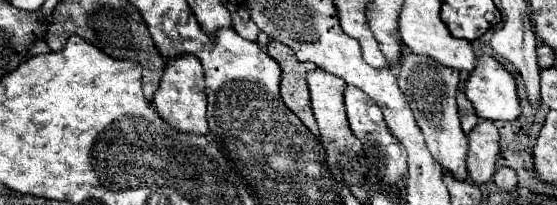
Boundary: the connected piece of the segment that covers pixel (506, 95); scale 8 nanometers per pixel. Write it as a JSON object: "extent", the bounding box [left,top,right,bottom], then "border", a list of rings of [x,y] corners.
{"extent":[464,54,520,120],"border":[[[484,54],[476,60],[476,68],[472,70],[466,88],[464,88],[468,100],[472,102],[476,116],[484,118],[484,120],[516,120],[520,116],[520,100],[518,100],[518,92],[516,92],[516,80],[512,78],[512,74],[492,56]]]}

